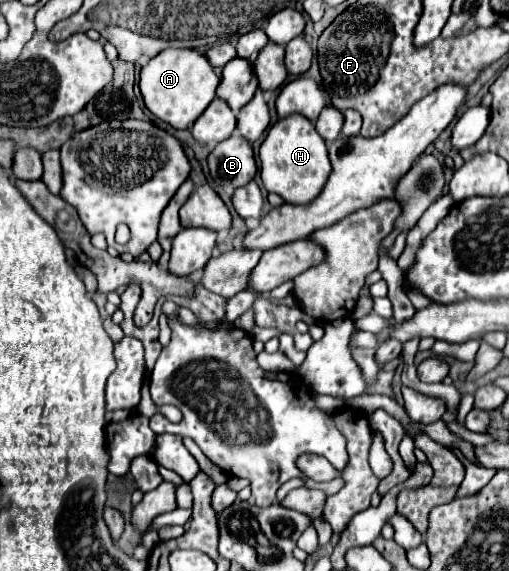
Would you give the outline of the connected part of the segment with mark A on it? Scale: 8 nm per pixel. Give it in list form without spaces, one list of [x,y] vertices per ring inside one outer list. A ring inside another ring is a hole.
[[[167,48],[159,52],[155,58],[149,60],[149,64],[141,68],[141,80],[139,80],[145,106],[157,118],[171,124],[177,130],[187,128],[203,114],[203,110],[215,98],[217,84],[219,78],[213,72],[209,60],[199,50],[187,50],[187,48]]]

